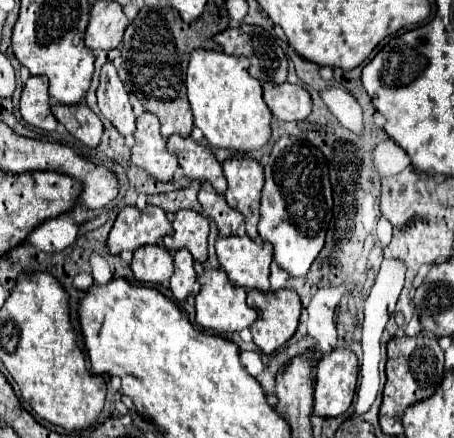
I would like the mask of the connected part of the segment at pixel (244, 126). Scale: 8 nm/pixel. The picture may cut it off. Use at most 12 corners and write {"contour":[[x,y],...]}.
{"contour":[[195,50],[187,96],[213,148],[271,138],[245,56]]}

